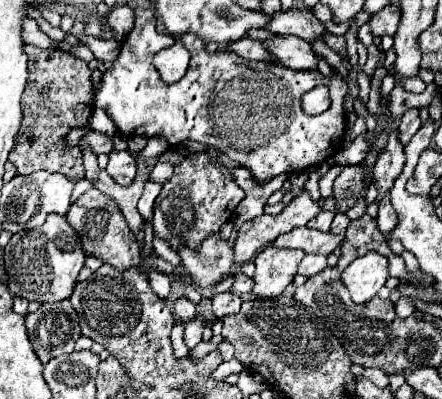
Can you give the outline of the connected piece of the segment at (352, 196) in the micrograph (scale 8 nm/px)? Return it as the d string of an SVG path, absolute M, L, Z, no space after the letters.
M347 166L335 180L333 184L333 198L337 200L337 212L345 212L355 204L355 200L363 194L365 190L365 172L357 166Z

